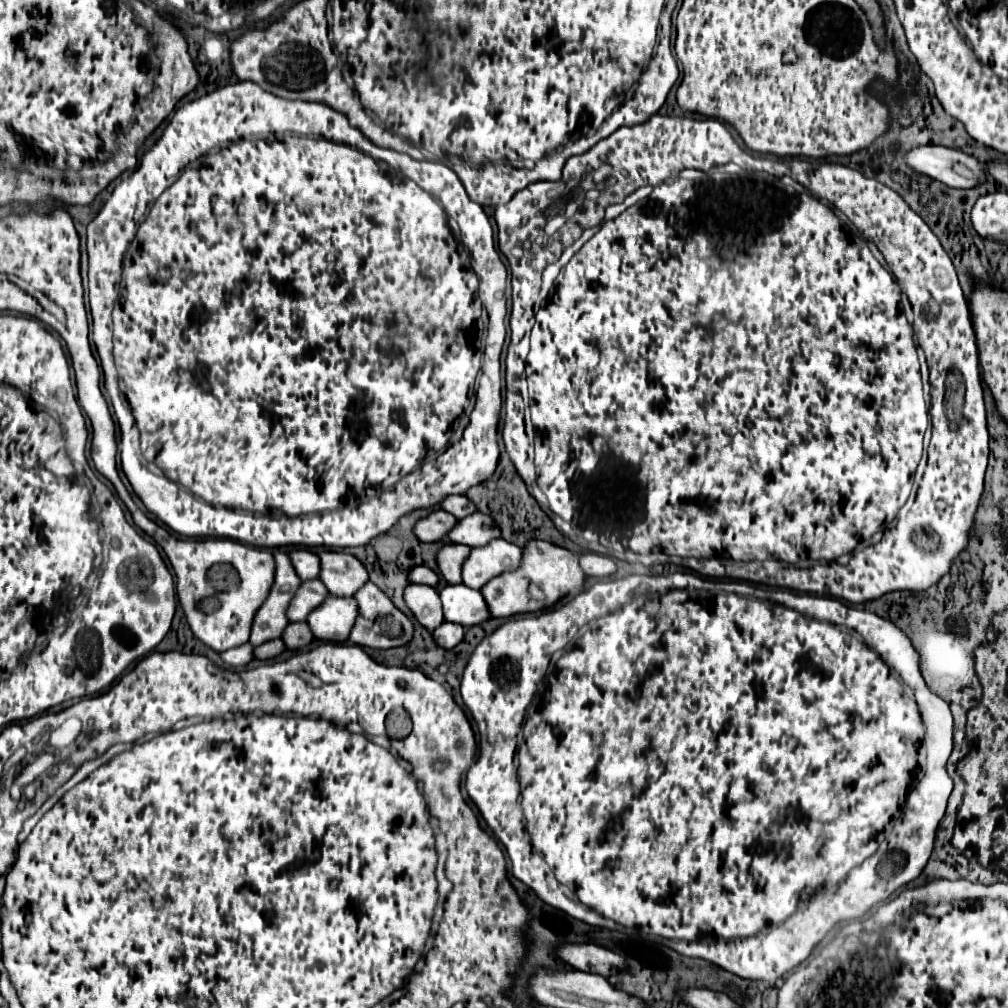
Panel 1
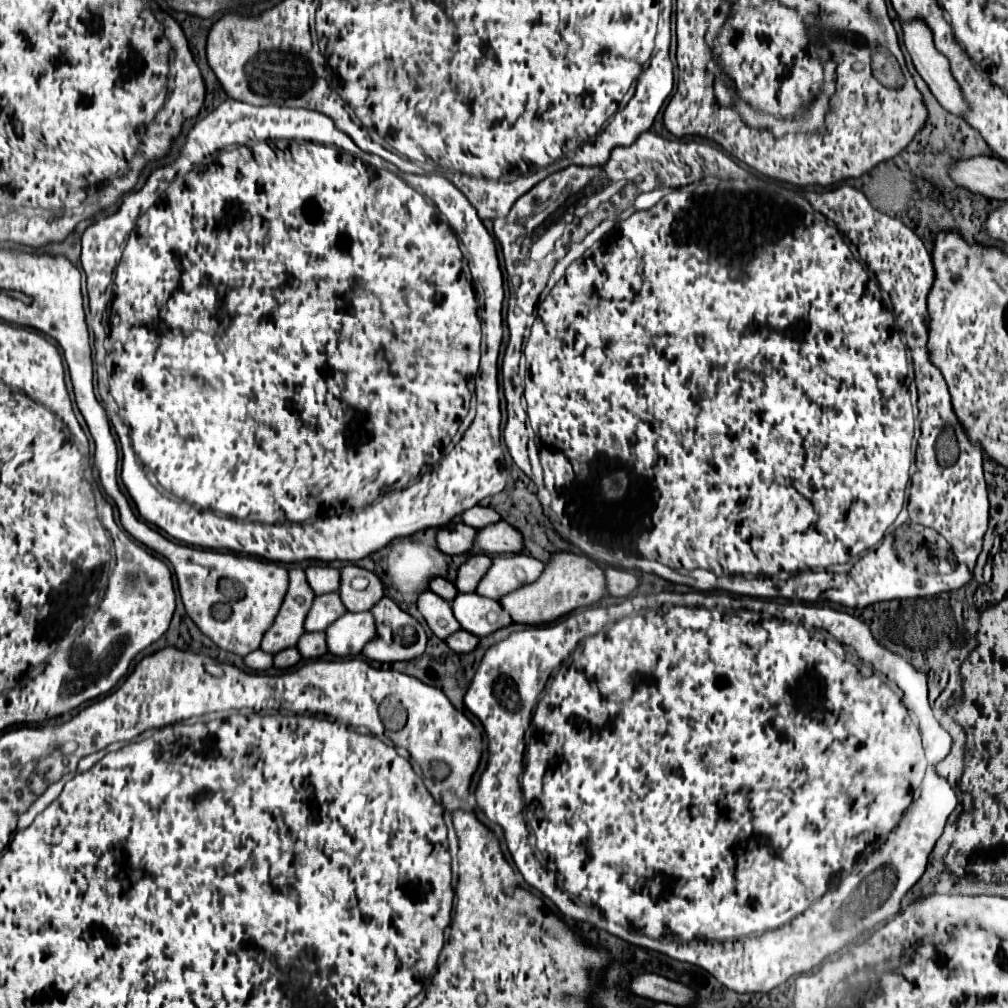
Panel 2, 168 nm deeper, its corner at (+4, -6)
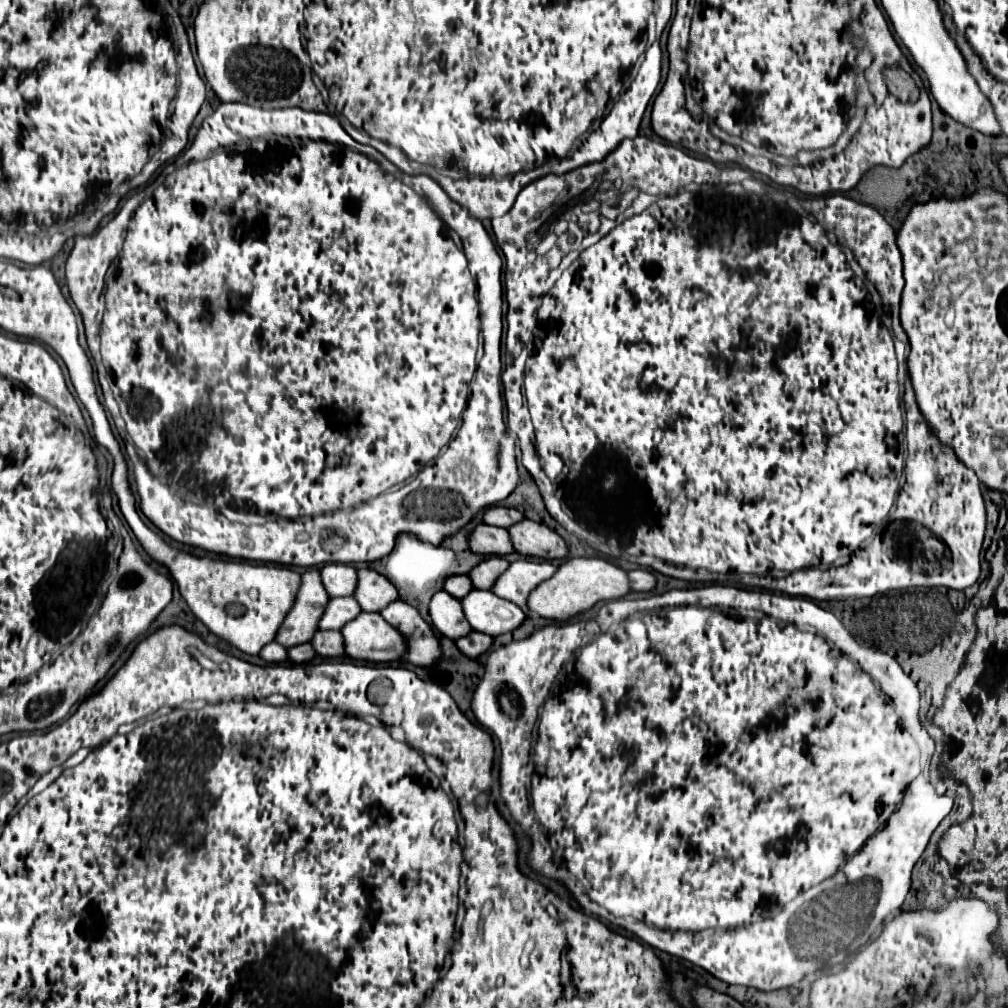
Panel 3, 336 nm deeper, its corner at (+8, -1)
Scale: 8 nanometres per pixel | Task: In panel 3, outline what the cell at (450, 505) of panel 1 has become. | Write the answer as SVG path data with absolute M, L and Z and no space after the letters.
M488 507L482 515L482 521L486 525L496 525L496 527L510 527L512 523L524 519L520 511L508 509L508 507Z

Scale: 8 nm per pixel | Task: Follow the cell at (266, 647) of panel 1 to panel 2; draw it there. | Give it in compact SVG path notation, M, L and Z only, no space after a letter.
M286 648L284 652L274 654L274 666L276 668L292 668L300 662L300 658L302 658L302 654L298 648Z

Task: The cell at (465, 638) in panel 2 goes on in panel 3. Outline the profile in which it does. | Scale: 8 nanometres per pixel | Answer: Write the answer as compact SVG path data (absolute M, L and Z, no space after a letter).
M472 631L466 637L456 639L456 645L466 657L474 659L474 657L482 655L492 645L492 637L486 635L486 633L480 633L480 631Z

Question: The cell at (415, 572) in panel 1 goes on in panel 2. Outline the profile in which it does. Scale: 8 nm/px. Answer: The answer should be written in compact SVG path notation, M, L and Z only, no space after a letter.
M434 578L434 580L430 582L430 590L436 592L438 596L442 596L444 600L450 600L450 602L458 596L456 586L454 586L450 580L444 580L444 578Z

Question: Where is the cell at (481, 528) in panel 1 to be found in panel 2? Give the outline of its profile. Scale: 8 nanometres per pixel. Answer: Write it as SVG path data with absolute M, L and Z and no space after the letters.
M500 520L478 532L476 546L488 554L520 554L524 550L524 538L518 528Z

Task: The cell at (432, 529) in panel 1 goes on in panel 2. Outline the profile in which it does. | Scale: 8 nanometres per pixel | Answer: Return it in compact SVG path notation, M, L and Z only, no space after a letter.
M450 524L438 530L438 548L444 554L468 554L476 548L476 528L468 524Z

